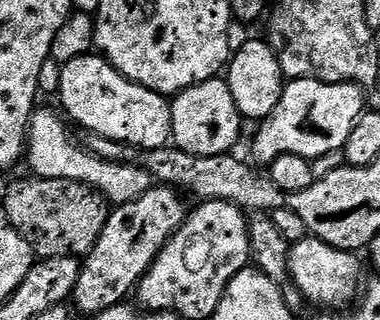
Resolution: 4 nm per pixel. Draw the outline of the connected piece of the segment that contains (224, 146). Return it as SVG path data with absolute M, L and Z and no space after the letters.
M216 78L186 88L171 100L171 138L174 147L194 156L222 156L239 140L245 121L233 102L233 90L226 79Z

